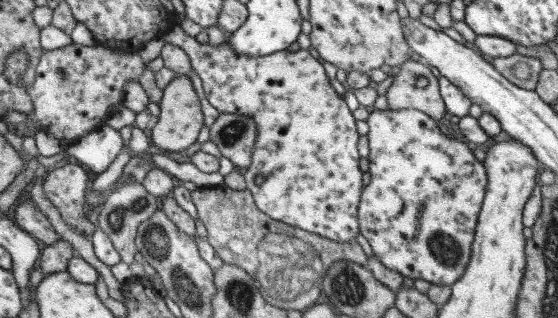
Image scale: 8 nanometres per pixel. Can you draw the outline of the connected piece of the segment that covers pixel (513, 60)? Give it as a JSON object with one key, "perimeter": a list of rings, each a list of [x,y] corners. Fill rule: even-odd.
{"perimeter":[[[521,54],[493,58],[491,65],[510,83],[527,90],[535,89],[539,73],[542,70],[542,65],[538,59]]]}

